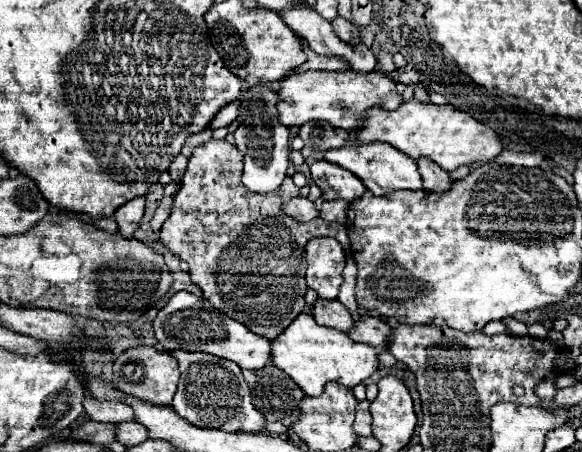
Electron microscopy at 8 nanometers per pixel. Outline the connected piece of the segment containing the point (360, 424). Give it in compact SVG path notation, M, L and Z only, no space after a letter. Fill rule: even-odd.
M362 400L358 402L358 408L356 408L356 420L354 420L354 432L358 436L372 436L372 416L370 416L370 402L368 400Z

